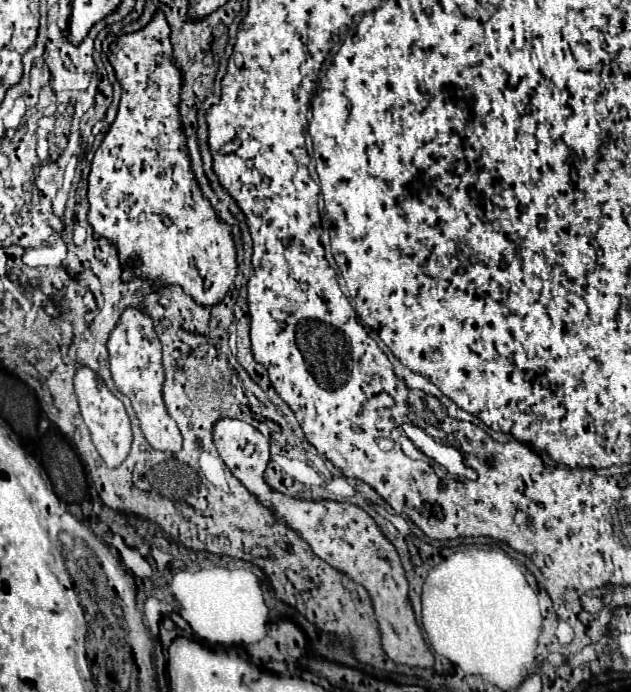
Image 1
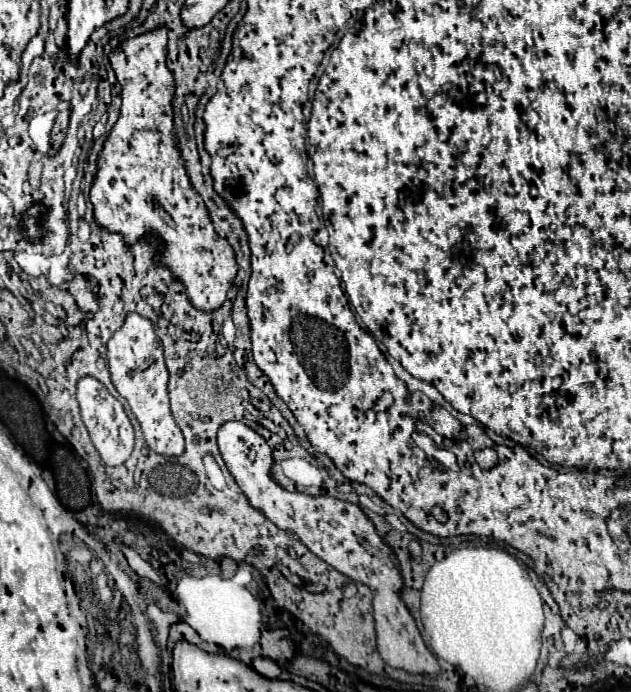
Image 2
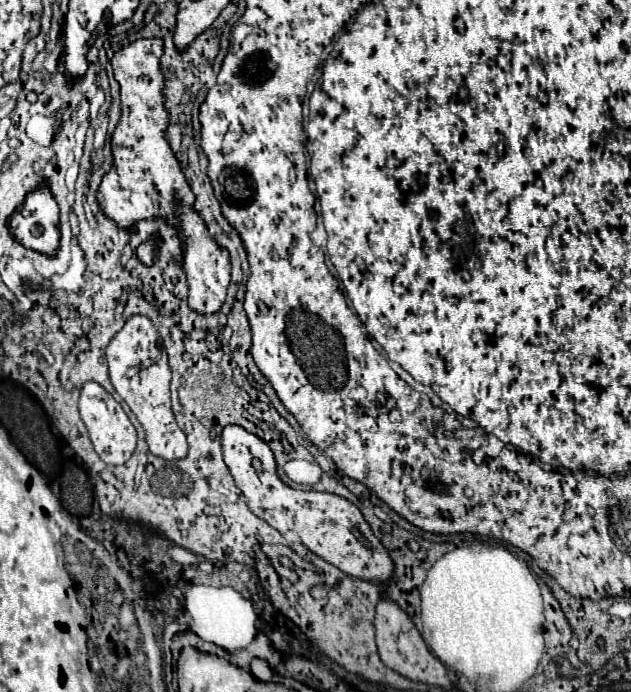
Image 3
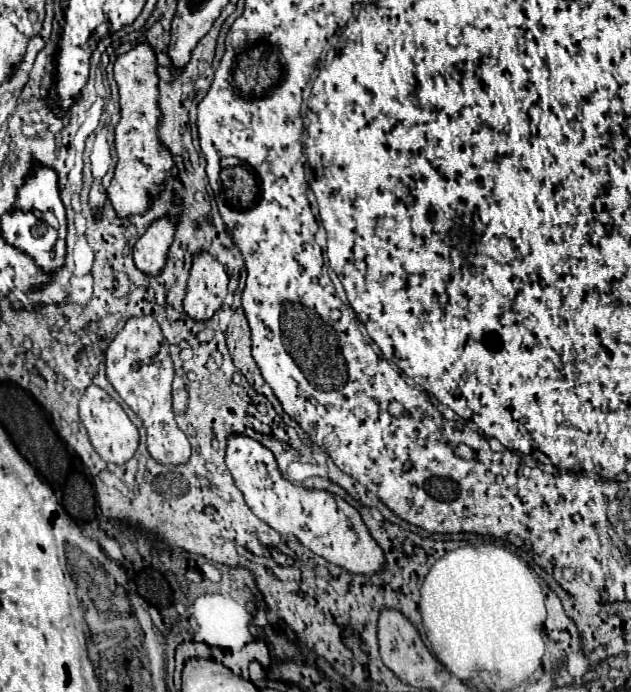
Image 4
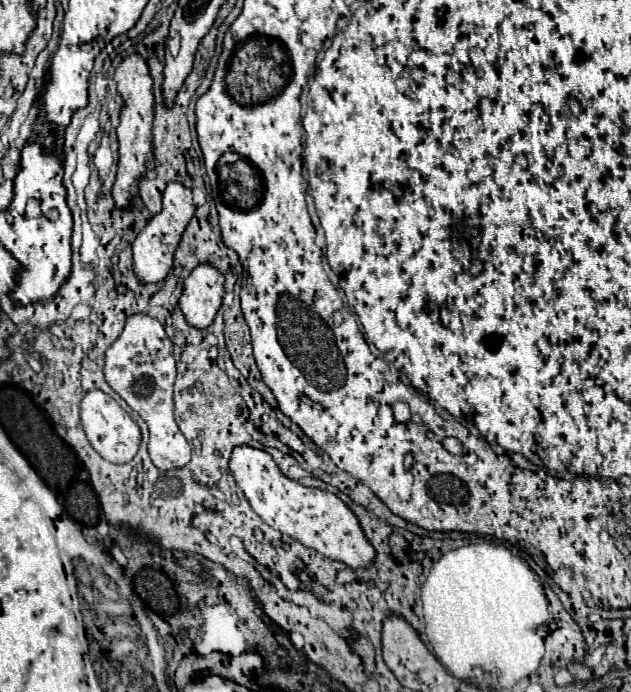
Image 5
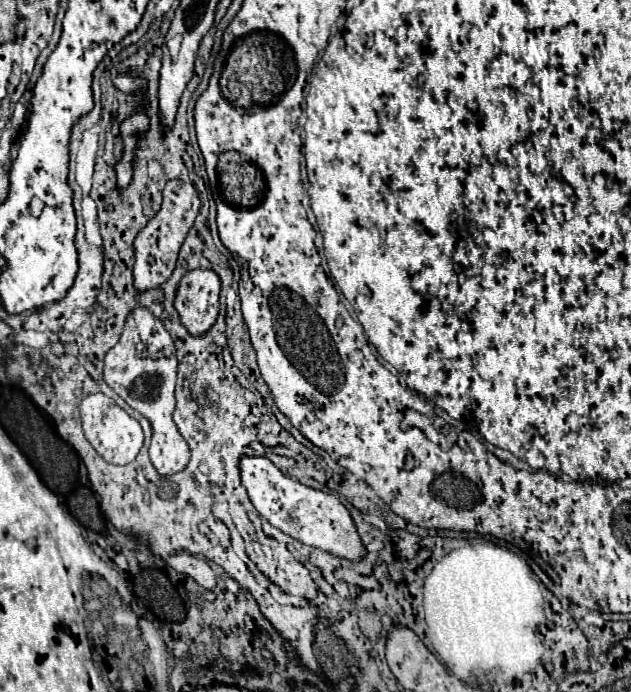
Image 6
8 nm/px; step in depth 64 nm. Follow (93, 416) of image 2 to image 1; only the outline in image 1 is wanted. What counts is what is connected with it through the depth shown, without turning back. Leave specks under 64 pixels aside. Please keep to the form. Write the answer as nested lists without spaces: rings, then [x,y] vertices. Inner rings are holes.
[[[78,368],[76,376],[74,376],[74,388],[76,388],[78,402],[80,402],[82,418],[92,434],[92,442],[94,442],[98,454],[102,456],[102,460],[106,462],[108,468],[120,466],[126,460],[126,456],[130,452],[130,444],[132,444],[130,418],[126,414],[124,404],[106,388],[104,380],[90,368]]]

